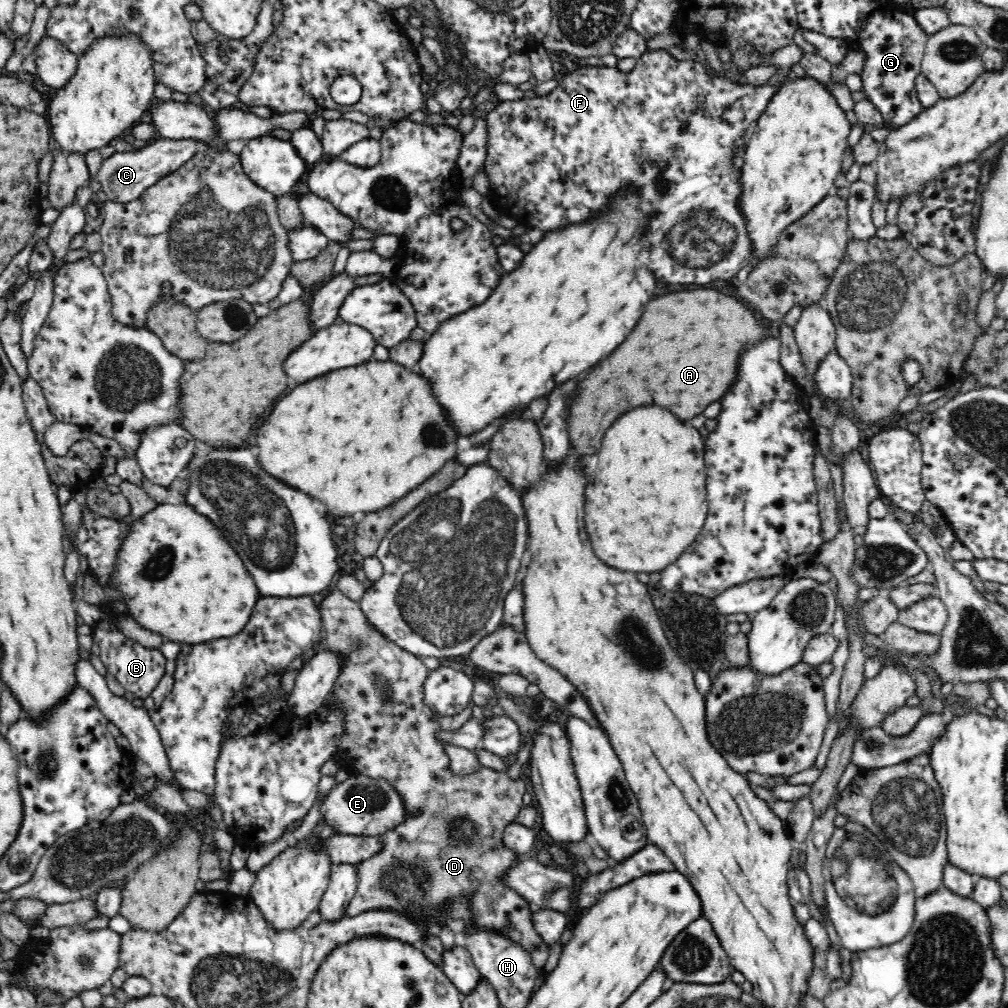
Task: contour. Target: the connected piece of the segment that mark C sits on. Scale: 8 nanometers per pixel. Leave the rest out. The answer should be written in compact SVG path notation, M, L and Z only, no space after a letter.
M157 135L154 139L146 141L143 147L133 148L123 152L114 152L107 158L102 158L97 172L98 182L110 199L116 203L128 203L143 196L143 193L156 185L158 180L170 176L183 164L195 156L200 150L211 148L209 142L200 142L193 138L164 138Z

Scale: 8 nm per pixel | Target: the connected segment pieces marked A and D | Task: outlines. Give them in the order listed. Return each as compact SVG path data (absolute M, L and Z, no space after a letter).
M716 290L676 292L648 302L638 326L622 342L622 346L618 346L580 382L580 394L572 404L572 410L569 410L570 414L566 414L567 420L570 420L567 424L573 450L582 454L598 452L604 432L612 426L610 420L616 420L620 414L642 404L668 408L680 420L702 414L708 404L722 400L722 396L732 388L738 376L738 360L742 356L742 348L750 342L758 342L773 335L777 335L776 326L762 324L746 304Z
M336 588L322 595L317 608L321 627L326 631L327 648L342 655L346 661L344 672L336 679L332 691L334 709L345 710L346 716L346 732L337 744L339 768L348 768L353 775L385 778L404 799L407 812L407 819L399 827L381 834L381 851L357 863L359 877L356 892L342 917L358 916L364 911L383 908L440 920L442 904L461 896L464 900L467 898L473 908L473 915L468 921L475 926L497 930L523 946L530 953L534 966L541 970L552 945L544 942L536 932L528 901L500 881L500 876L518 862L516 855L504 847L502 836L506 826L523 808L522 799L529 791L529 781L524 776L512 781L506 773L484 766L468 776L452 775L450 757L442 743L435 738L435 733L441 730L436 722L432 722L437 712L423 700L422 684L429 676L429 670L421 658L384 639L380 632L370 627L359 603L350 600Z

